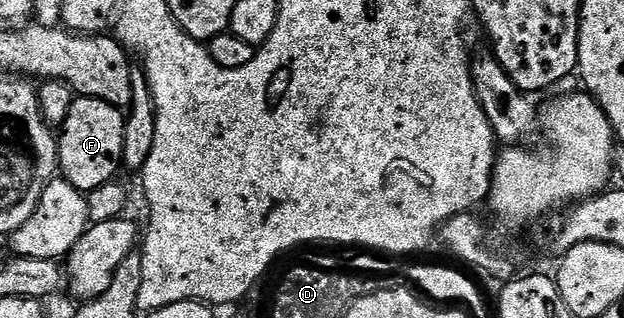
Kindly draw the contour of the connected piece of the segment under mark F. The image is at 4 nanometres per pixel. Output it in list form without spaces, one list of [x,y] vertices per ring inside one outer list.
[[[75,97],[68,116],[62,121],[58,134],[58,169],[61,177],[67,178],[76,189],[89,192],[100,188],[100,184],[115,181],[117,170],[122,166],[122,149],[126,120],[123,111],[117,106],[95,98]]]

